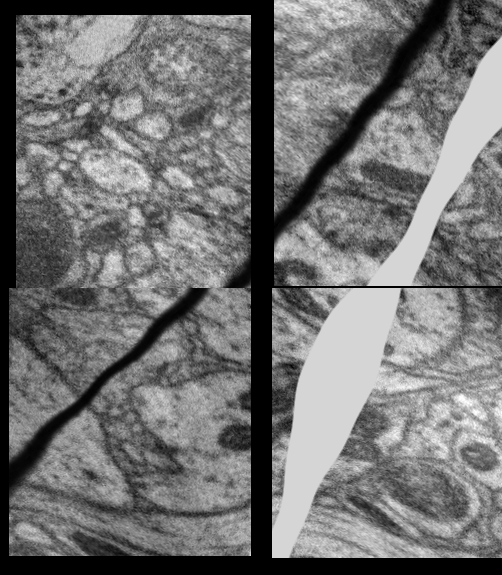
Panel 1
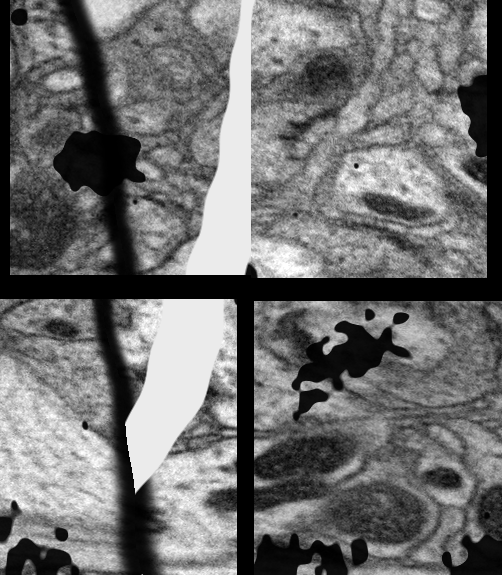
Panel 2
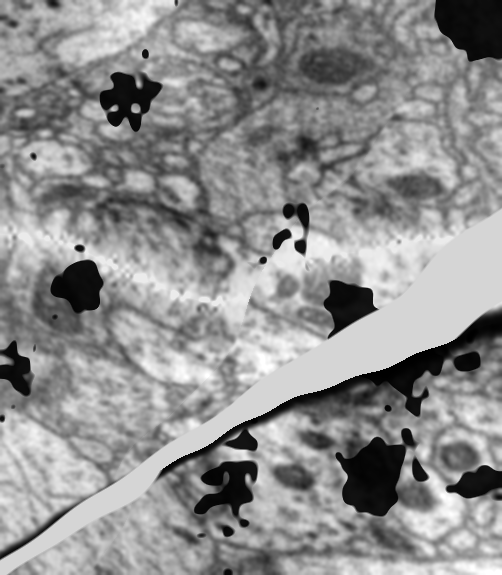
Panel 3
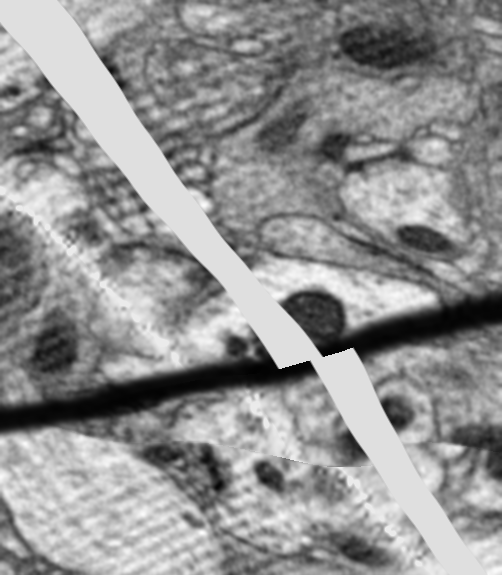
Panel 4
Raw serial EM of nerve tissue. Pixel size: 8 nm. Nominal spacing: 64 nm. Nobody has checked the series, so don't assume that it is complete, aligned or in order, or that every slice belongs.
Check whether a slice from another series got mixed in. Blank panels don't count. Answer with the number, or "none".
none

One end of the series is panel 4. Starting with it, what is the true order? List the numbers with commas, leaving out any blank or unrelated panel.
4, 3, 1, 2

